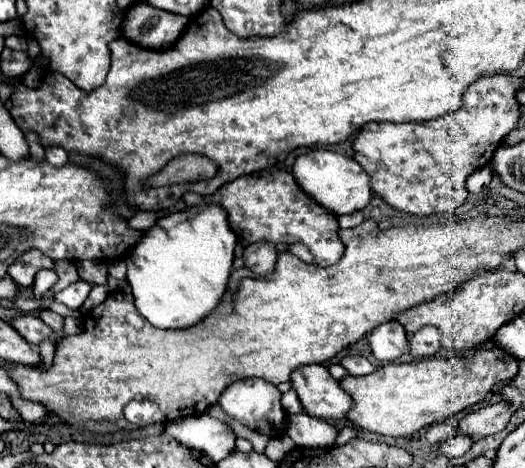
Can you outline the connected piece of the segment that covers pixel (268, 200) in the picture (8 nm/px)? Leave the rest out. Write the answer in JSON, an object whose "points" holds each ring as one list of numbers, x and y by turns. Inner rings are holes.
{"points":[[264,169,252,175,222,185,208,201,222,205,228,211,232,231,248,243,304,243,318,267,334,265,344,255,344,245,338,239,338,221,328,209,320,207,298,185,292,173,282,169]]}

